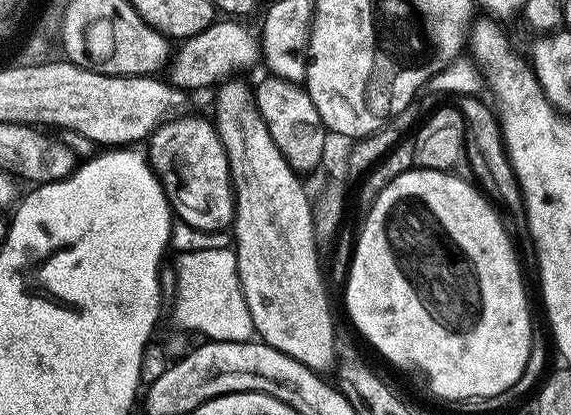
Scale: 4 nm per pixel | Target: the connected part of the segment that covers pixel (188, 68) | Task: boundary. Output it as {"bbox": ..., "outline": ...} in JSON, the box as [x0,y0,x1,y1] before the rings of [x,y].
{"bbox":[165,20,260,92],"outline":[[[237,20],[222,21],[214,21],[207,30],[189,36],[176,47],[165,72],[168,83],[184,92],[207,88],[211,85],[214,87],[231,75],[240,73],[237,71],[243,70],[255,62],[258,63],[260,43],[254,31],[252,34],[241,25],[244,23]]]}

